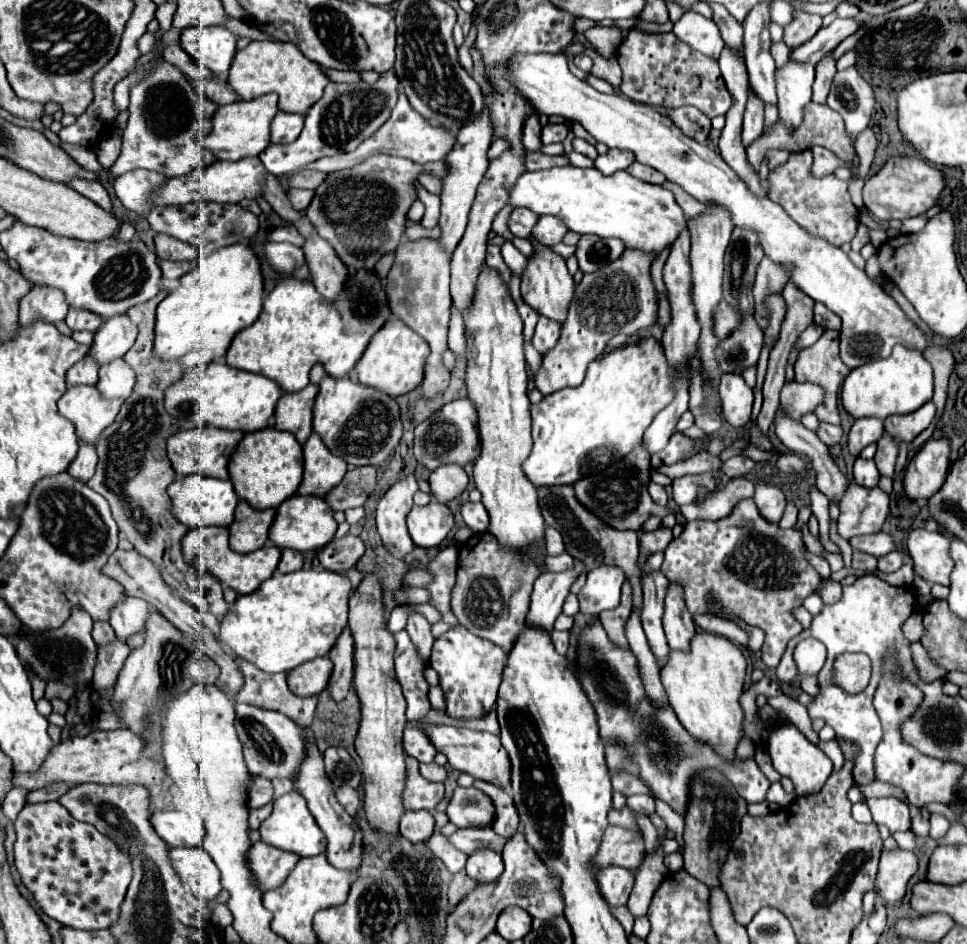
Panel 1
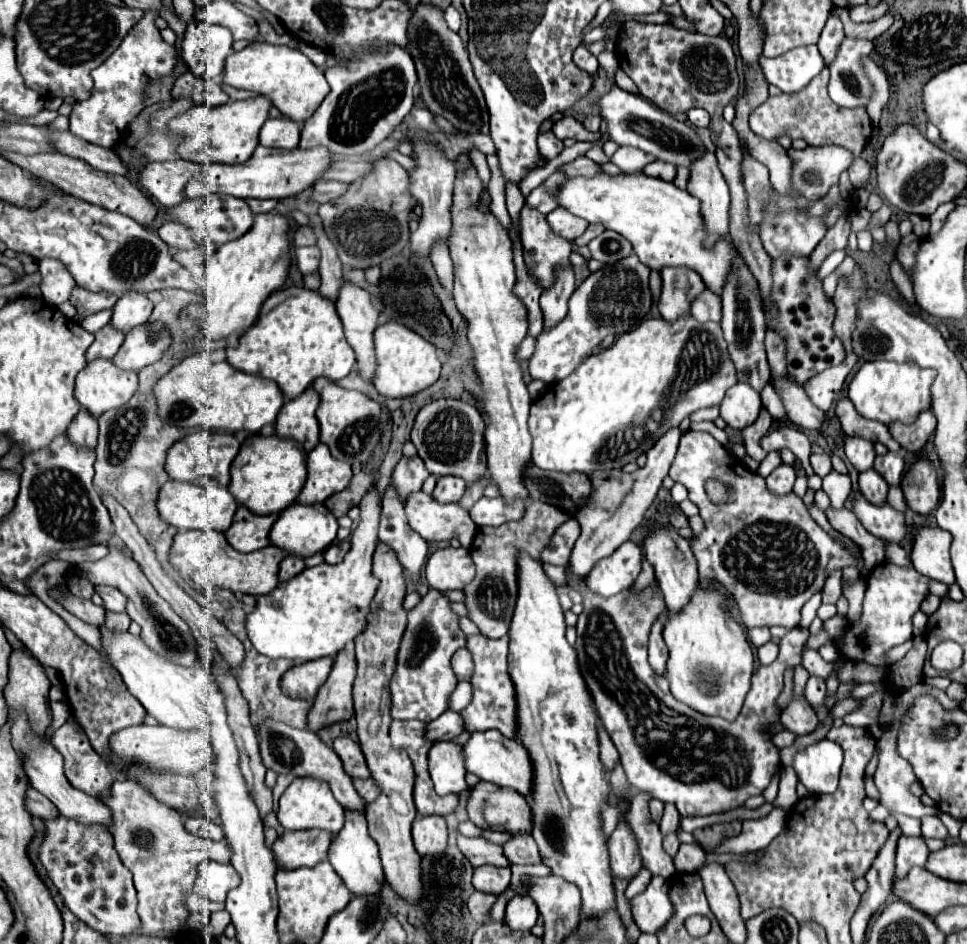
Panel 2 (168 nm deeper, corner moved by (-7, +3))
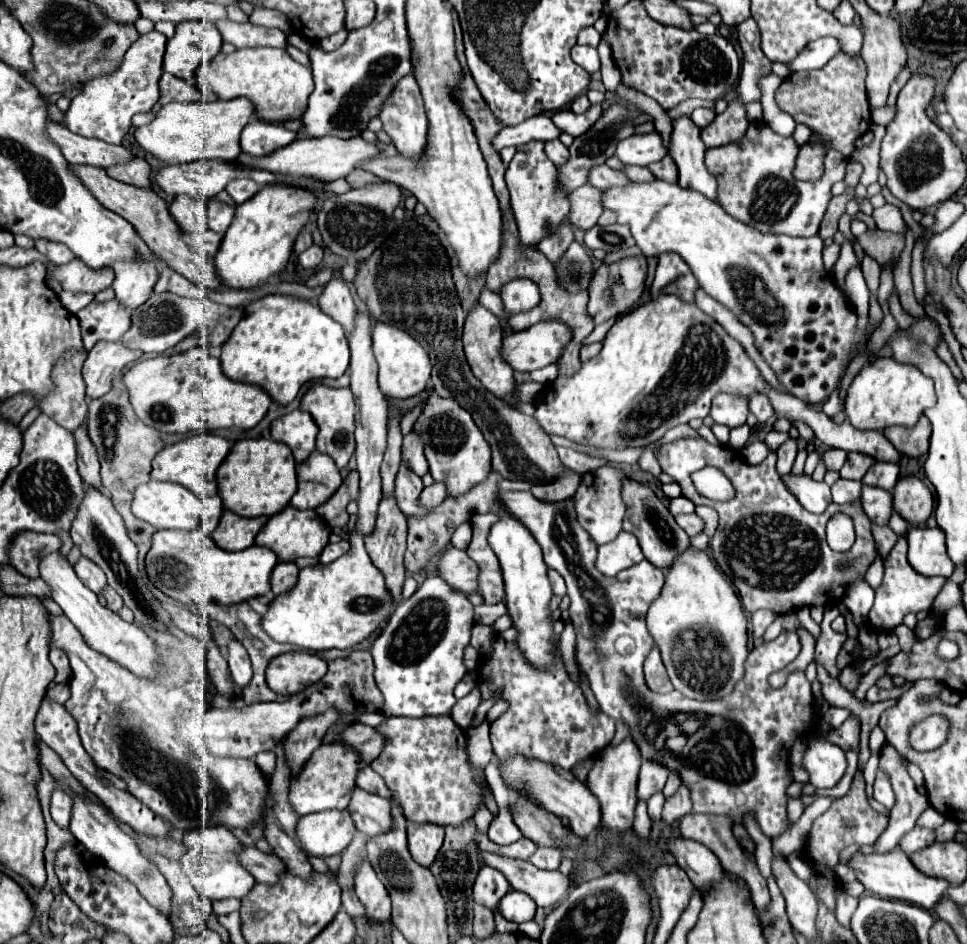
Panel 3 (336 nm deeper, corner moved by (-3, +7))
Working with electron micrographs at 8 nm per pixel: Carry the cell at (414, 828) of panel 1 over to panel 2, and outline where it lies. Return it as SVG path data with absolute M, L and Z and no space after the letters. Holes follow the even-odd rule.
M416 816L412 824L412 838L420 856L438 854L446 848L446 822L442 816Z

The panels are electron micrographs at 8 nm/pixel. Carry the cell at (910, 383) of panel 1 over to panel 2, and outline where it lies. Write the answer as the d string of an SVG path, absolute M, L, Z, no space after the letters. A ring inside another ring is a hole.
M866 362L860 366L856 376L848 386L848 398L852 400L856 412L868 420L878 420L882 424L890 424L896 420L912 422L920 412L932 406L932 382L936 372L930 368L918 368L910 362Z

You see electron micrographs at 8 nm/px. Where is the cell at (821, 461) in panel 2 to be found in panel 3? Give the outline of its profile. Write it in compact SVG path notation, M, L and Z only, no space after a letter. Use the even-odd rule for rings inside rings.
M830 448L830 450L826 450L826 452L822 454L822 458L824 458L828 470L840 470L842 464L846 462L846 456L848 456L848 452L836 450L836 448Z

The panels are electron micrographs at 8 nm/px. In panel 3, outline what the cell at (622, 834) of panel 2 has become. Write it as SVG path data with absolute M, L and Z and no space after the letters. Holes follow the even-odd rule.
M626 736L620 744L616 744L616 746L610 744L598 756L592 770L588 772L588 788L598 796L600 806L602 806L604 826L612 832L624 834L624 832L632 830L634 808L636 808L636 780L638 780L640 764L642 764L642 756L638 752L638 746L634 744L632 736Z

